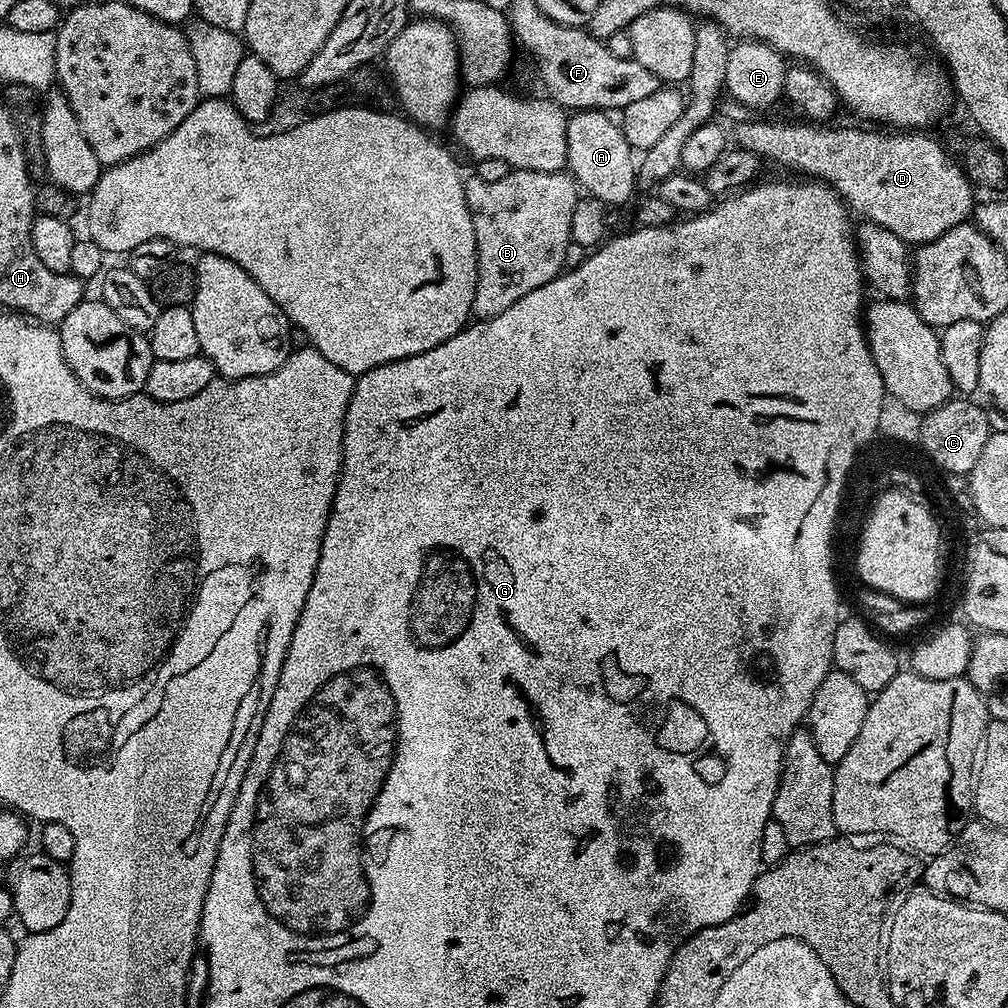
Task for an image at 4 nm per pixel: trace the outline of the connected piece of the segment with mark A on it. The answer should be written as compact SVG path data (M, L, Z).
M581 109L575 111L568 119L567 124L567 169L579 187L596 200L602 201L605 206L620 206L626 203L634 192L637 183L636 160L632 149L625 140L621 127L607 117L601 109Z

